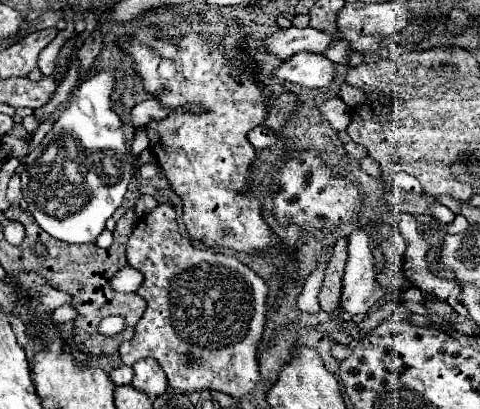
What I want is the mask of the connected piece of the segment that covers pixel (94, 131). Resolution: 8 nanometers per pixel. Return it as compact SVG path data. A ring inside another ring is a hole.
M108 71L86 79L74 91L70 107L58 115L54 129L24 159L26 167L20 177L28 211L46 233L66 243L96 243L108 217L122 205L134 173L122 121L112 111L112 87L114 77ZM90 155L94 163L88 161Z

